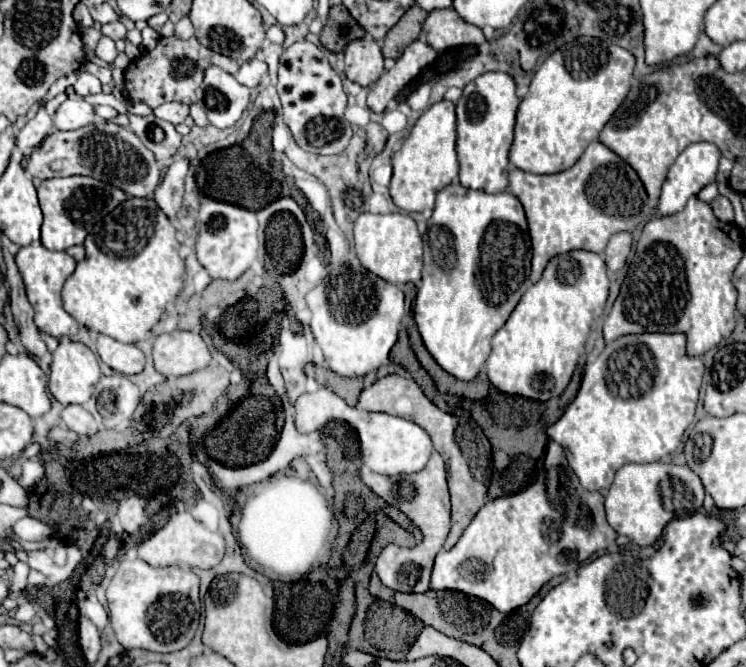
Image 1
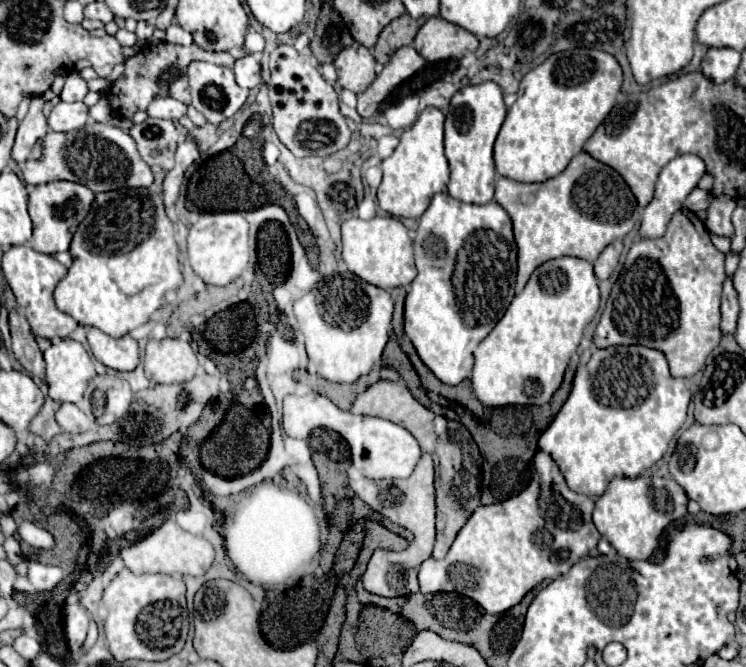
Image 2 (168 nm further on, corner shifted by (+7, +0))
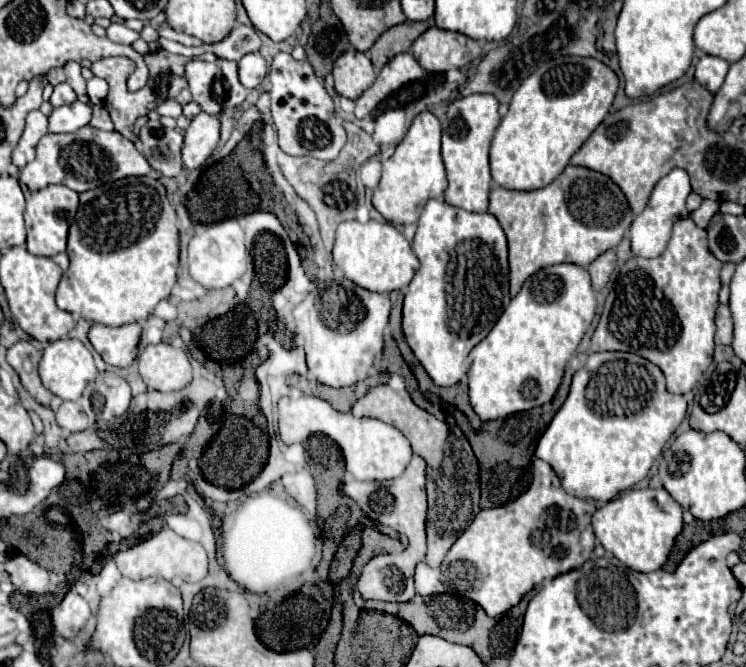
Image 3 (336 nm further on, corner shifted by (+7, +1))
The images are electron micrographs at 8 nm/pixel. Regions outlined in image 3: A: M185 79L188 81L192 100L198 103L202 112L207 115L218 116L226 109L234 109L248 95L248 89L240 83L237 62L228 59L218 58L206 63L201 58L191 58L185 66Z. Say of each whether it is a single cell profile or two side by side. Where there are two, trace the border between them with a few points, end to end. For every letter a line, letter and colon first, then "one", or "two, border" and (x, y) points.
A: one

